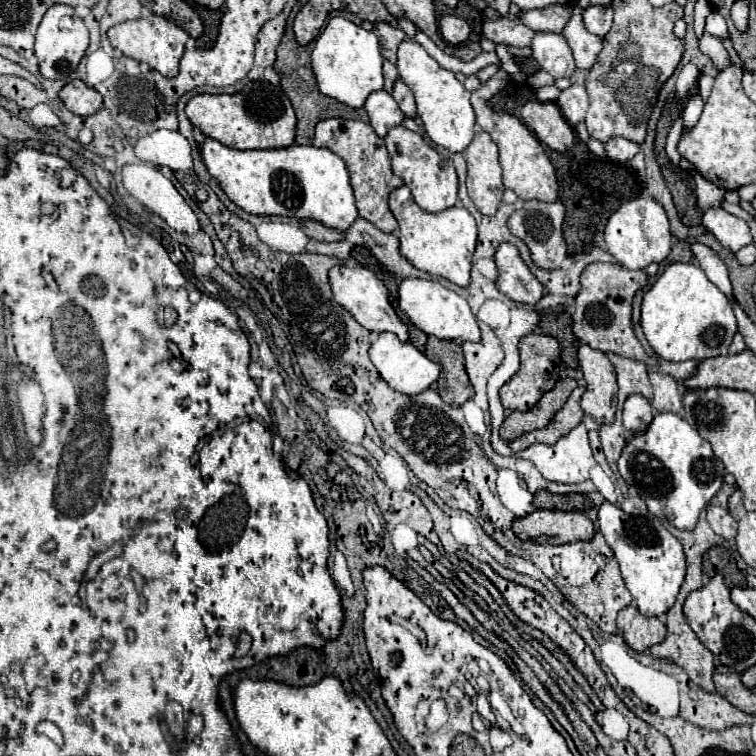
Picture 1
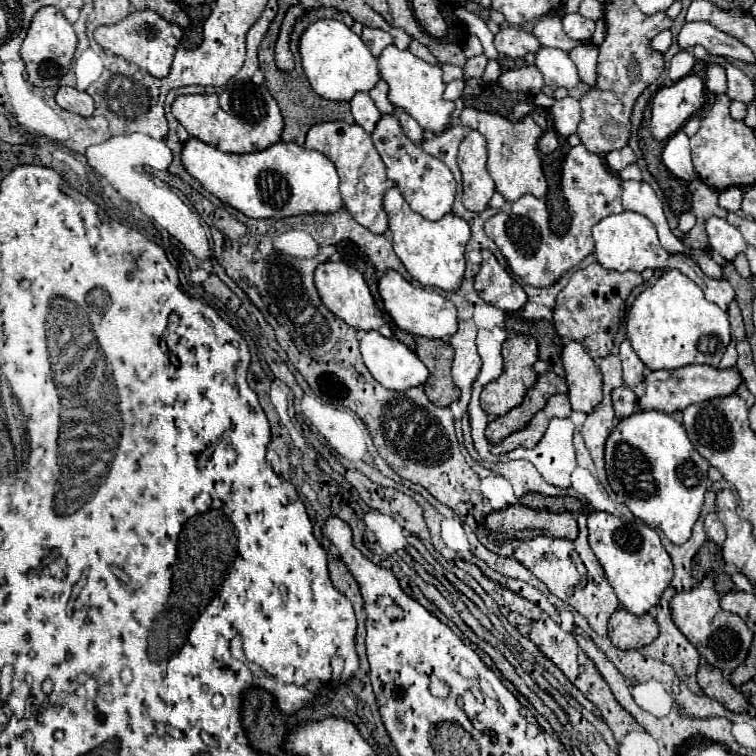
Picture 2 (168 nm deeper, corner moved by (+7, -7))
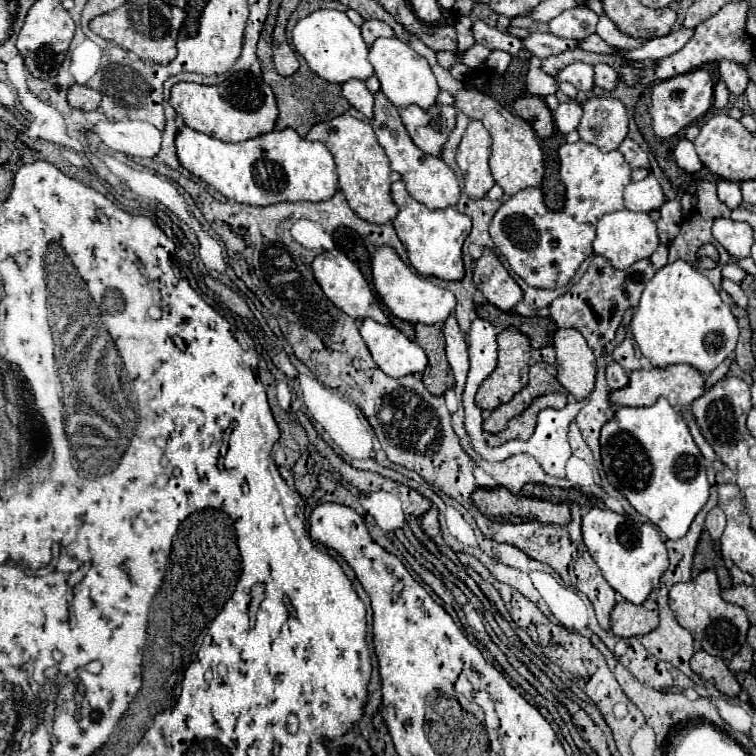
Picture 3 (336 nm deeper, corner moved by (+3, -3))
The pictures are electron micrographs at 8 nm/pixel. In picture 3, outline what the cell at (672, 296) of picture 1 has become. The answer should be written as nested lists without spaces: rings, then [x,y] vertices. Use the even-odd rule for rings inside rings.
[[[675,260],[671,264],[665,264],[647,282],[647,286],[641,294],[639,306],[635,308],[635,314],[631,320],[631,332],[637,340],[643,356],[651,362],[653,368],[667,368],[673,364],[689,364],[695,370],[701,370],[703,376],[709,376],[725,358],[733,356],[737,336],[739,336],[737,320],[731,314],[731,308],[719,298],[719,292],[713,288],[713,284],[707,280],[707,276],[699,274],[685,260]]]

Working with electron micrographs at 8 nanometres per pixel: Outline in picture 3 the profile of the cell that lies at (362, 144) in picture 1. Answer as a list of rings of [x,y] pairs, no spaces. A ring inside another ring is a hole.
[[[341,114],[329,122],[315,124],[305,140],[319,140],[327,146],[327,150],[333,154],[335,164],[337,164],[337,174],[339,174],[339,188],[345,194],[351,210],[373,224],[385,224],[391,222],[399,208],[391,198],[391,184],[399,180],[401,176],[389,168],[389,158],[385,150],[379,146],[377,136],[371,128],[369,122],[357,120],[349,114]]]

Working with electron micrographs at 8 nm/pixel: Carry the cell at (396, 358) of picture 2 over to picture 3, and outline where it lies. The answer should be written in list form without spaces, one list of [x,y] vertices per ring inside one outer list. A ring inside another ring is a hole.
[[[371,318],[363,320],[359,328],[373,360],[391,378],[401,378],[407,374],[423,372],[427,366],[425,350],[411,342],[393,326],[379,324]]]

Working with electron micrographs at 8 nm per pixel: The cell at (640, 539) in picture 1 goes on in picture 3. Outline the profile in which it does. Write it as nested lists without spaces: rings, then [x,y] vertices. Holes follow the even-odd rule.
[[[591,508],[581,516],[581,532],[591,558],[597,562],[603,578],[615,588],[615,592],[633,604],[643,604],[651,590],[657,588],[659,578],[669,564],[667,548],[657,528],[649,522],[635,522],[609,508]]]

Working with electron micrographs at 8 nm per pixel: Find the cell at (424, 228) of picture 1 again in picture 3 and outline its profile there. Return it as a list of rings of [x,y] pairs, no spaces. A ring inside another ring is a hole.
[[[399,180],[391,186],[391,196],[399,206],[399,214],[393,218],[393,226],[397,230],[399,240],[409,252],[411,266],[423,276],[437,276],[443,280],[461,280],[465,274],[461,246],[471,232],[471,218],[461,214],[455,208],[429,210],[425,204],[411,198],[405,190],[405,184]]]

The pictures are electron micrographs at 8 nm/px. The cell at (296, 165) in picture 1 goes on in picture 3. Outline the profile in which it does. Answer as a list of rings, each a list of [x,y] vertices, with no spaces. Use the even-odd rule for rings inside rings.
[[[189,126],[177,132],[177,158],[185,170],[201,178],[225,198],[251,206],[277,202],[321,202],[337,192],[337,170],[331,152],[321,142],[309,142],[295,130],[271,130],[245,142],[221,142]]]

